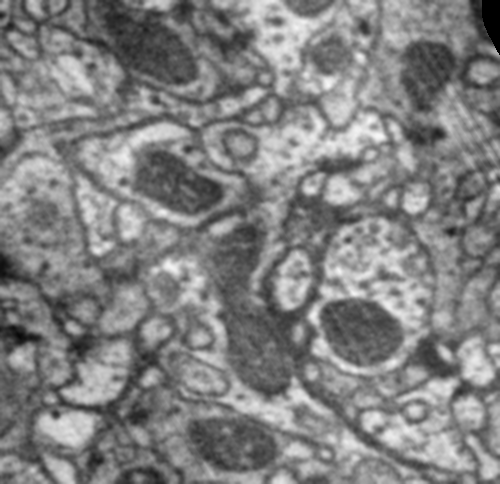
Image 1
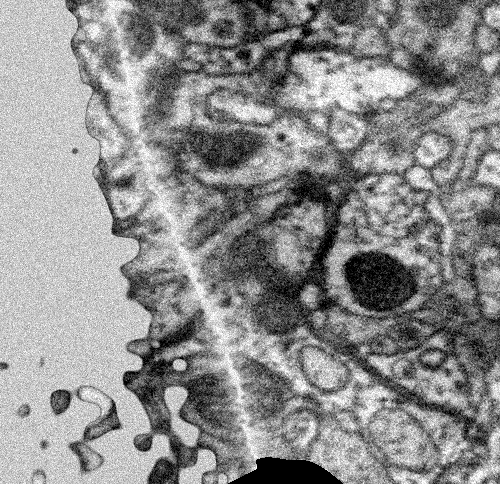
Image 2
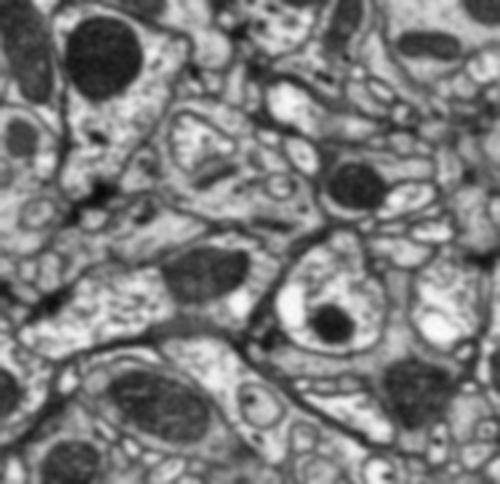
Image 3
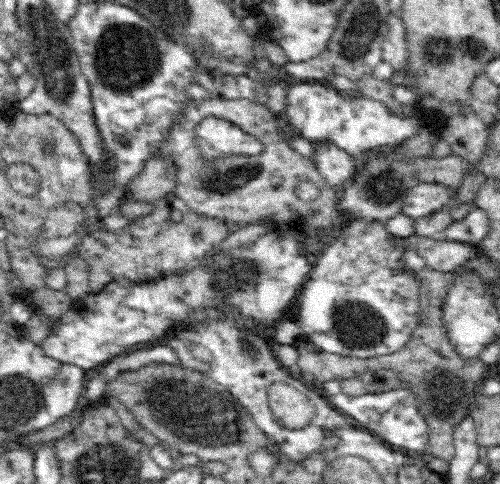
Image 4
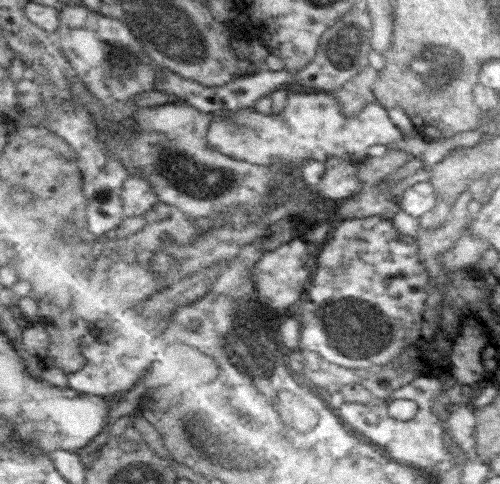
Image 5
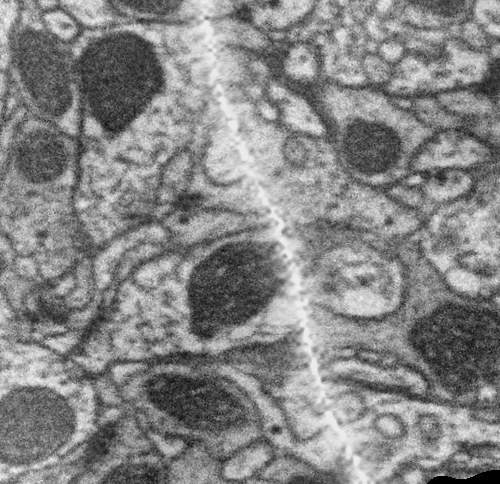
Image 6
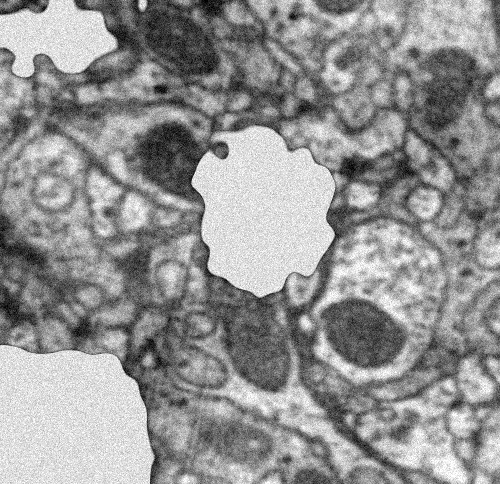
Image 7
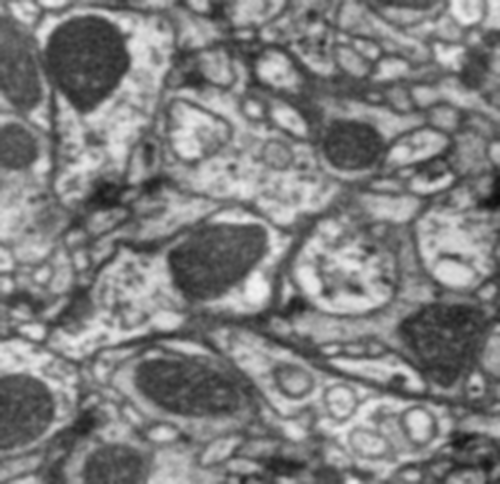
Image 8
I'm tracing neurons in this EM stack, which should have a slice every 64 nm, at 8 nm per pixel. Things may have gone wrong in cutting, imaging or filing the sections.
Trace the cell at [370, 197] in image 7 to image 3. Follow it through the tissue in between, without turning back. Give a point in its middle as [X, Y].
[302, 153]

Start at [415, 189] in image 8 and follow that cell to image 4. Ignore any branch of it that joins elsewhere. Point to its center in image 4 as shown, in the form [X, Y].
[471, 230]

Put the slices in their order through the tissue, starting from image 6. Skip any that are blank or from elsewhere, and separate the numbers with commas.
6, 8, 3, 4, 2, 5, 1, 7

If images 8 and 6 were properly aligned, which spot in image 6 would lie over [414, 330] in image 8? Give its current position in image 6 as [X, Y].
[428, 338]

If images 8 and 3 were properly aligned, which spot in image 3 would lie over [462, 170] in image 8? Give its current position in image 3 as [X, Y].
[458, 225]

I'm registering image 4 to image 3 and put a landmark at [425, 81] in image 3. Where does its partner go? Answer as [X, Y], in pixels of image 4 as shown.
[448, 81]

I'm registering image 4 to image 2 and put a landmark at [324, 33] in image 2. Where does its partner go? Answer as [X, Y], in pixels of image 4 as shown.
[326, 70]

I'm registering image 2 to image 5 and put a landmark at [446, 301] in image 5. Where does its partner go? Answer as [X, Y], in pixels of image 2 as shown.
[467, 247]

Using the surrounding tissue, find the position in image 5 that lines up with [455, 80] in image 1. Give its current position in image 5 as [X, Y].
[465, 83]

